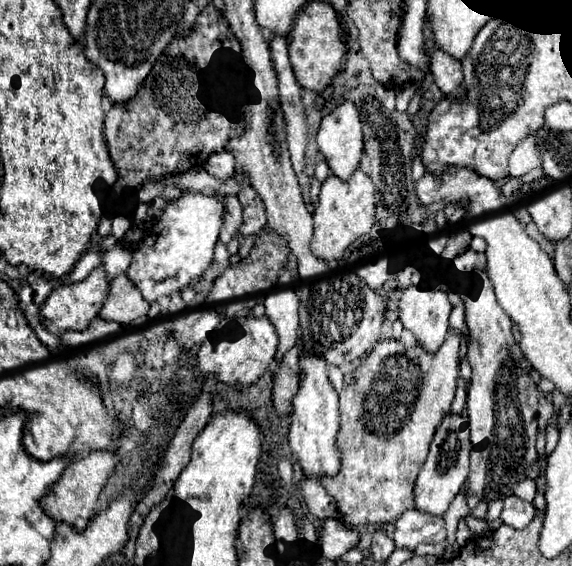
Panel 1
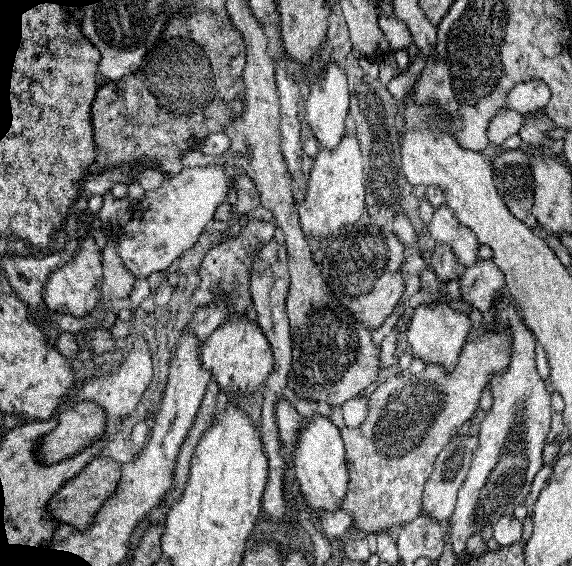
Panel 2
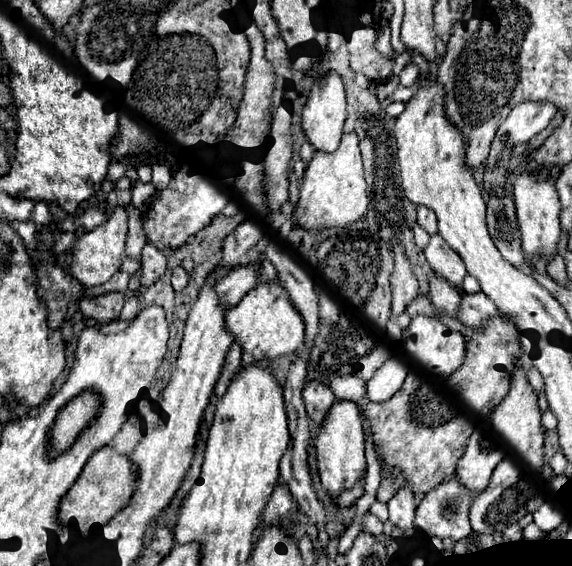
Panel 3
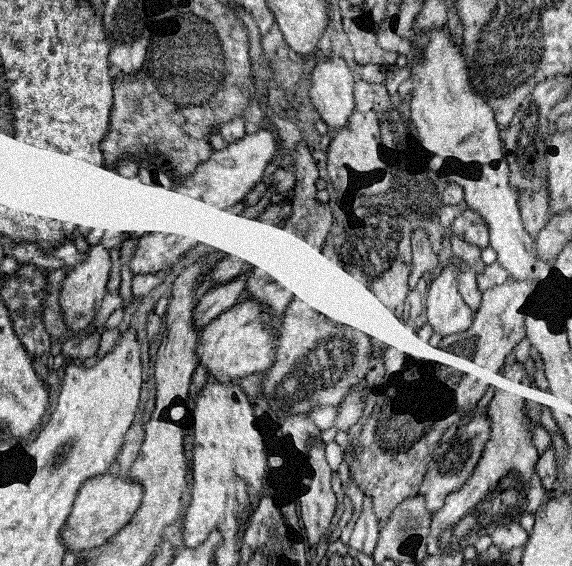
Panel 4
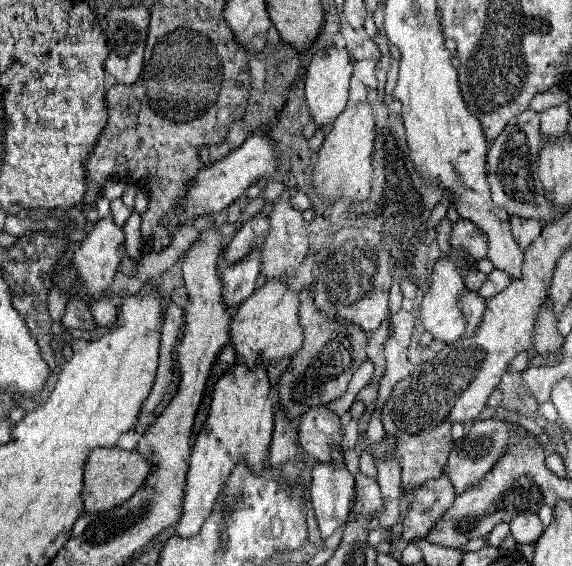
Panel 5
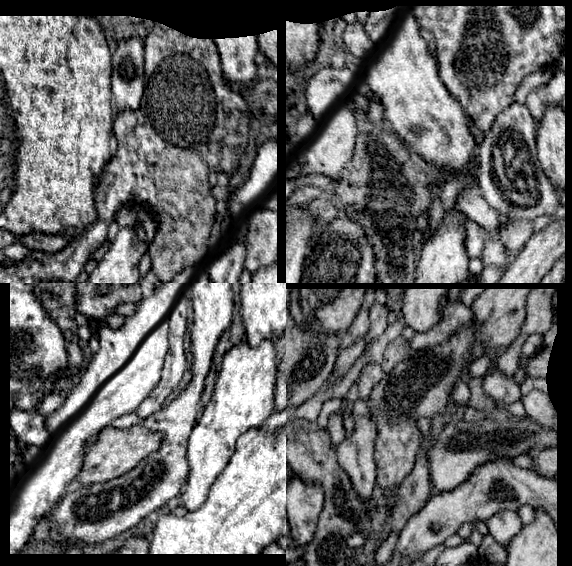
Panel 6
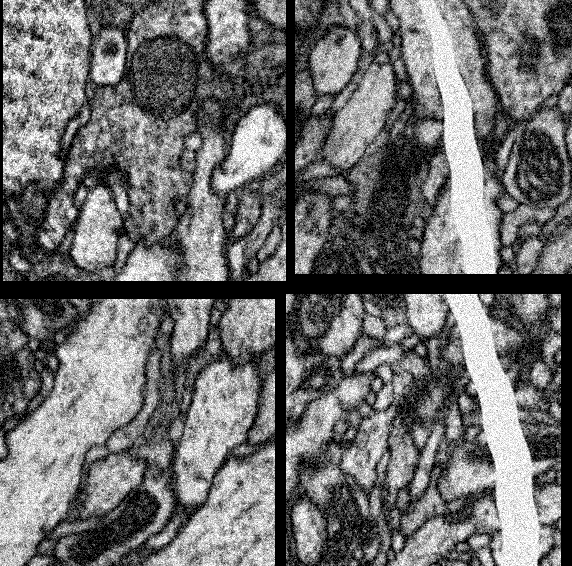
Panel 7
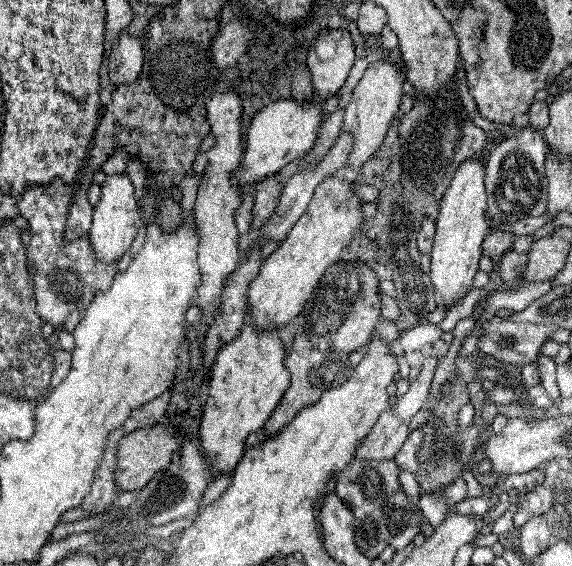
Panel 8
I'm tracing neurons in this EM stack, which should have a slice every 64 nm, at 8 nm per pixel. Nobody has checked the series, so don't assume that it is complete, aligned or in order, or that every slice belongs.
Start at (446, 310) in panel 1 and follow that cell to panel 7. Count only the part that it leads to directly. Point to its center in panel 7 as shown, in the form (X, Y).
(447, 261)

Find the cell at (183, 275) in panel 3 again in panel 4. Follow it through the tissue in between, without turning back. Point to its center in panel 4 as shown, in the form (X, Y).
(153, 323)

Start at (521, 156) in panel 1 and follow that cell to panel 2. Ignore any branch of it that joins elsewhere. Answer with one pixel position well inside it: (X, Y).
(507, 124)

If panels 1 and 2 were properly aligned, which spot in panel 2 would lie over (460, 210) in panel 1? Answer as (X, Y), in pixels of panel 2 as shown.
(443, 186)

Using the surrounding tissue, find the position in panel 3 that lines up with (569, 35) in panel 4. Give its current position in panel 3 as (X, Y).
(546, 60)

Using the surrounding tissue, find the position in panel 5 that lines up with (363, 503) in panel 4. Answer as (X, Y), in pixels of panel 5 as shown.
(383, 484)

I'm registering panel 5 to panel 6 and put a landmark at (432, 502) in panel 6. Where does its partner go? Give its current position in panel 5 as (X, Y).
(459, 502)

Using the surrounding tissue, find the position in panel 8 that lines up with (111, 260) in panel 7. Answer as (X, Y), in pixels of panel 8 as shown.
(122, 260)

